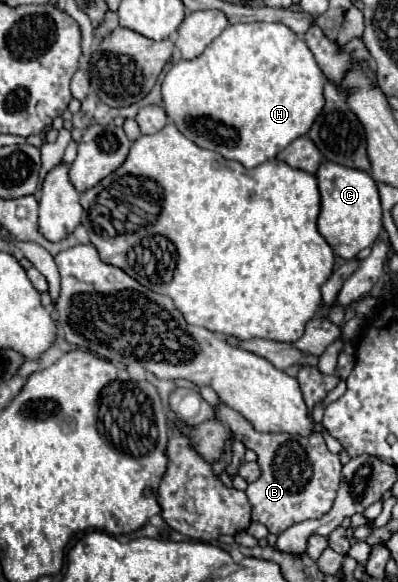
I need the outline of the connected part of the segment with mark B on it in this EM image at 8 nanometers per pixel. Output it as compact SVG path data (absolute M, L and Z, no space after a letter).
M216 405L216 419L226 423L234 439L244 441L248 449L258 455L260 477L248 485L246 495L252 505L252 521L258 521L268 527L270 533L280 535L290 525L320 519L332 509L338 485L342 463L338 455L330 453L324 437L314 433L312 437L298 437L288 433L258 433L240 413L234 413L228 405Z

